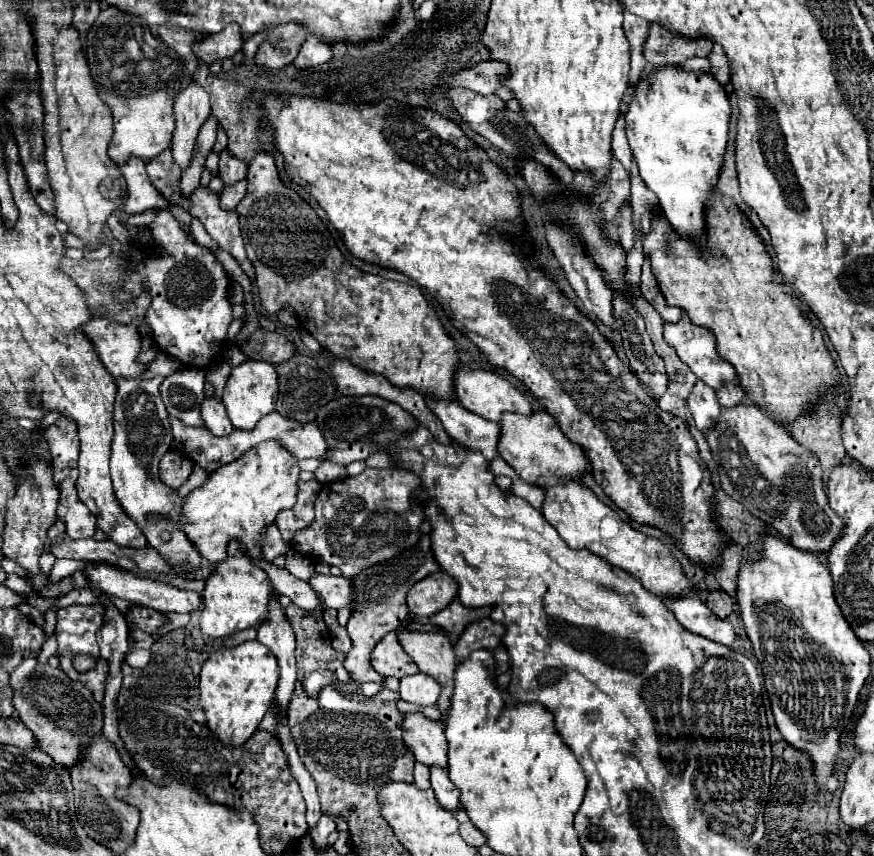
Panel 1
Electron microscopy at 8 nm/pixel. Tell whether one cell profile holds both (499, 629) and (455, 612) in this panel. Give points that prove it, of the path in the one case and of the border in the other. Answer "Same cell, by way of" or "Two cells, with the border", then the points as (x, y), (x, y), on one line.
Two cells, with the border (454, 642), (458, 641), (469, 624), (479, 621), (484, 617), (490, 617)

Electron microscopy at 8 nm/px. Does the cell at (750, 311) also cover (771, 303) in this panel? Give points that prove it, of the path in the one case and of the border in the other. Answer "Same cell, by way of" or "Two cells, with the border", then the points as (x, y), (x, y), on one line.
Same cell, by way of (761, 307)

